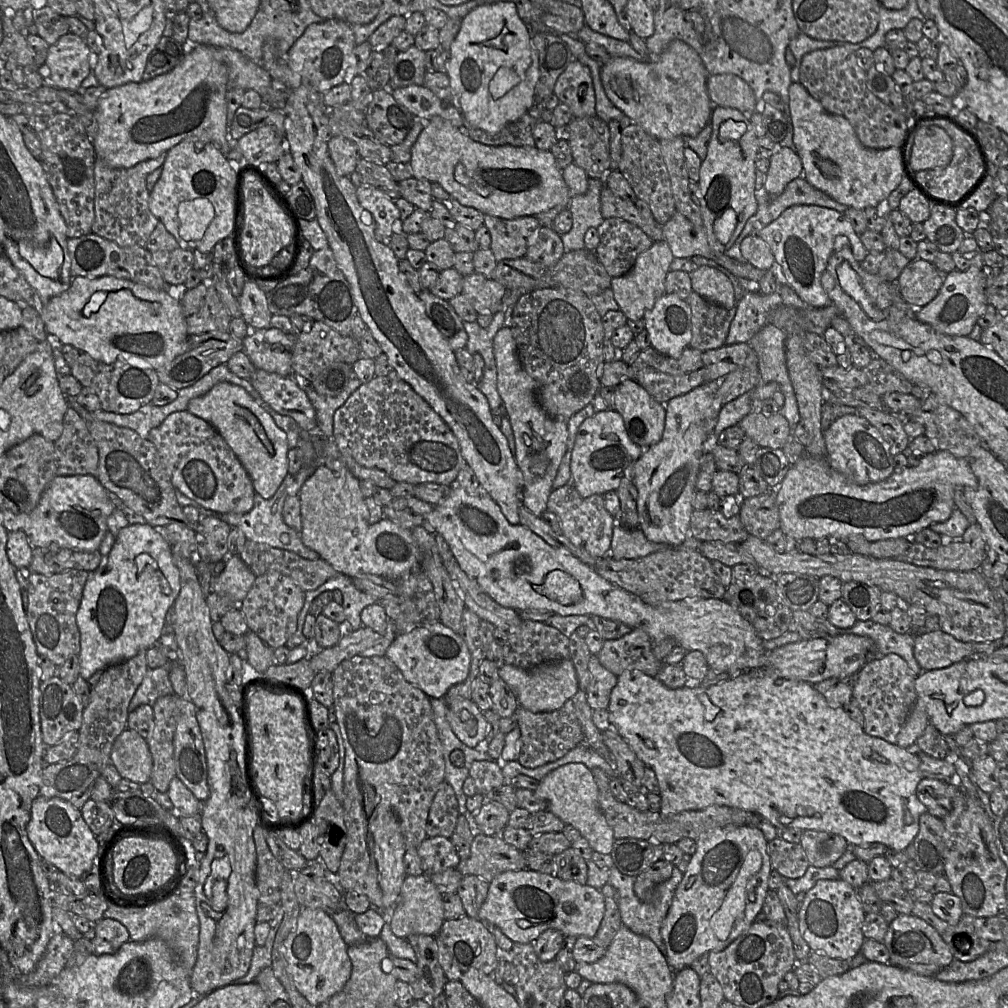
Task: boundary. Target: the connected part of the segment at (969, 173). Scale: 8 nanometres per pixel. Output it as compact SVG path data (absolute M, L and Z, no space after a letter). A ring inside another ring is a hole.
M937 119L932 122L932 125L943 128L950 136L953 143L953 157L951 162L945 167L915 172L914 181L932 196L950 201L958 201L972 189L984 173L984 164L981 154L974 141L949 122Z

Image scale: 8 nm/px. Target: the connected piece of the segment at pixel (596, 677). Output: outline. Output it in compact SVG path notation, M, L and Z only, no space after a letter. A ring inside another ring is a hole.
M592 654L589 659L590 683L586 696L592 709L607 709L612 689L617 683L617 676L600 663L598 656Z

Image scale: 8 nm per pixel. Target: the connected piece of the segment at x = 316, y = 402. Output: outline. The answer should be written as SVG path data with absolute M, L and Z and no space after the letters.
M293 375L298 386L303 389L311 401L315 412L316 421L322 438L333 438L333 416L335 411L340 408L351 394L362 384L356 377L350 378L344 390L336 397L320 395L310 385L310 382L299 375Z

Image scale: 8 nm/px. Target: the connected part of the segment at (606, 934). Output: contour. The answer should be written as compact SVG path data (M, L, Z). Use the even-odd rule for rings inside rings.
M605 884L601 889L605 900L605 913L597 934L592 938L596 944L607 948L622 926L618 908L618 895L613 886Z

